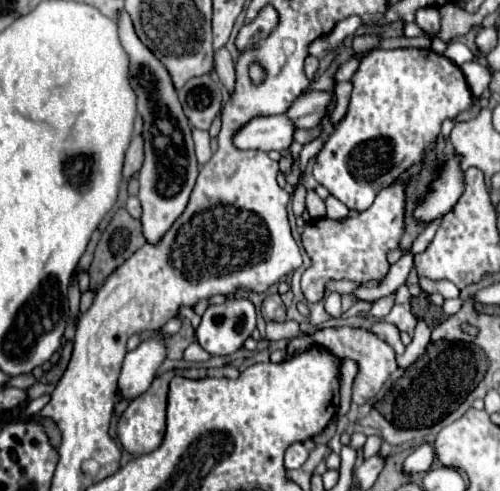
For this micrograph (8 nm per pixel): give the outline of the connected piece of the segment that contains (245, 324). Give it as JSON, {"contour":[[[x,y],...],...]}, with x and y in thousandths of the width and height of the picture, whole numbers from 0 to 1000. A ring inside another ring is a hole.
{"contour":[[[454,609],[442,621],[418,621],[390,674],[394,699],[426,727],[462,723],[502,686],[514,637],[494,609]]]}

